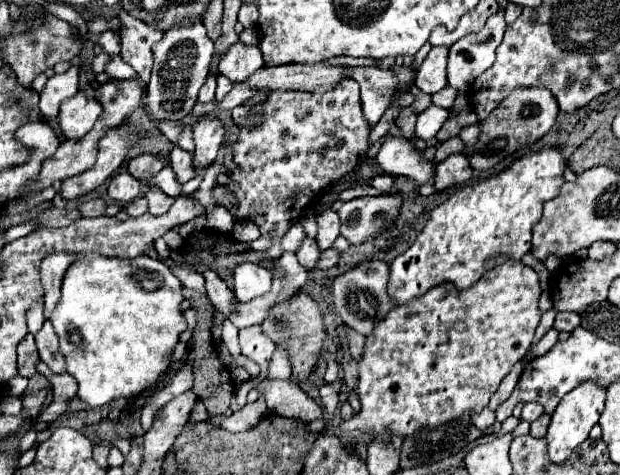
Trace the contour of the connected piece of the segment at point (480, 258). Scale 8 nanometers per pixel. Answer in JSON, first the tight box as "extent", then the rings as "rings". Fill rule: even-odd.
{"extent":[388,145,568,305],"rings":[[[552,145],[530,151],[498,175],[452,193],[448,201],[432,211],[420,239],[416,239],[404,255],[398,255],[392,261],[388,279],[390,299],[396,305],[408,303],[430,287],[446,281],[454,283],[458,289],[468,289],[474,279],[480,279],[492,265],[492,259],[500,255],[522,259],[532,249],[532,227],[540,221],[544,203],[554,199],[566,183],[566,169],[568,161],[564,149]]]}

